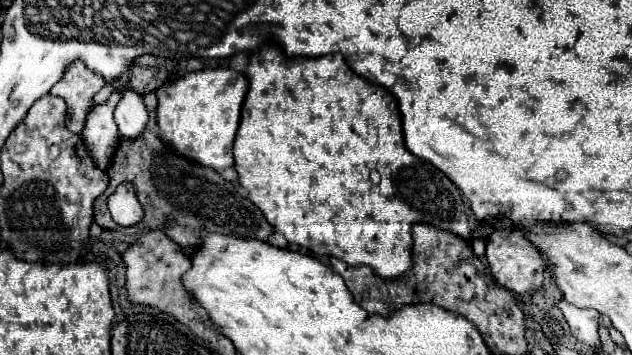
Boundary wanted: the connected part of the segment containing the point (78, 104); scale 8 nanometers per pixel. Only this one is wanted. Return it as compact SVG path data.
M76 60L64 70L64 76L60 78L60 82L50 90L50 94L60 96L68 106L66 128L70 132L80 134L84 116L88 114L88 110L92 106L90 104L92 96L100 90L102 84L104 84L104 80L96 72L84 68L84 62Z

